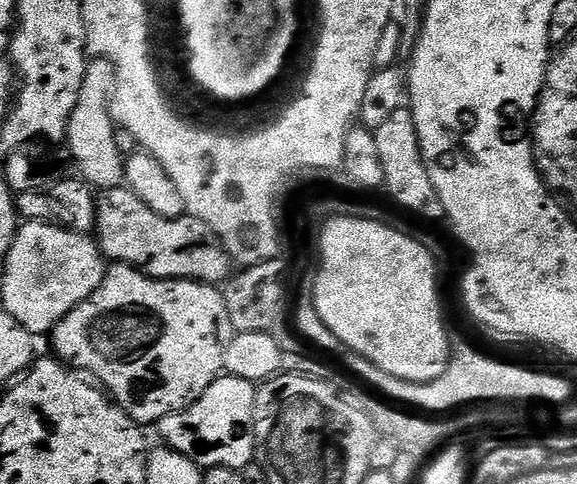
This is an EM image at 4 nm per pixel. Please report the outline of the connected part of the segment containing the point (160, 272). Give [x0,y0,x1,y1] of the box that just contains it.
[95,187,231,286]

